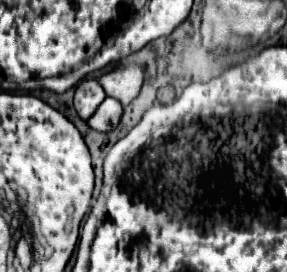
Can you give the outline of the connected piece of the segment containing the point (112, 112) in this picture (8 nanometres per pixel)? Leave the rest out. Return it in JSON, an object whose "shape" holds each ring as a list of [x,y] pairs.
{"shape":[[[106,98],[98,106],[98,110],[88,118],[88,124],[90,124],[90,128],[94,128],[98,132],[108,132],[118,126],[120,116],[122,116],[122,104],[114,98]]]}

